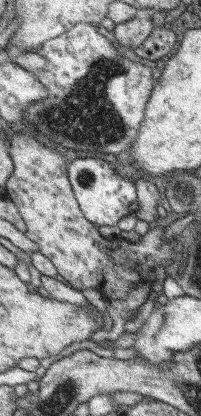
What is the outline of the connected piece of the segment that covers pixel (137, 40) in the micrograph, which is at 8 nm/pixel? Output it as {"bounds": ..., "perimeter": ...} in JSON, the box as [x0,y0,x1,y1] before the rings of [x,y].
{"bounds":[110,16,156,51],"perimeter":[[[134,16],[126,22],[115,24],[110,35],[118,47],[133,51],[149,36],[156,21],[148,19],[148,16],[146,18]]]}

